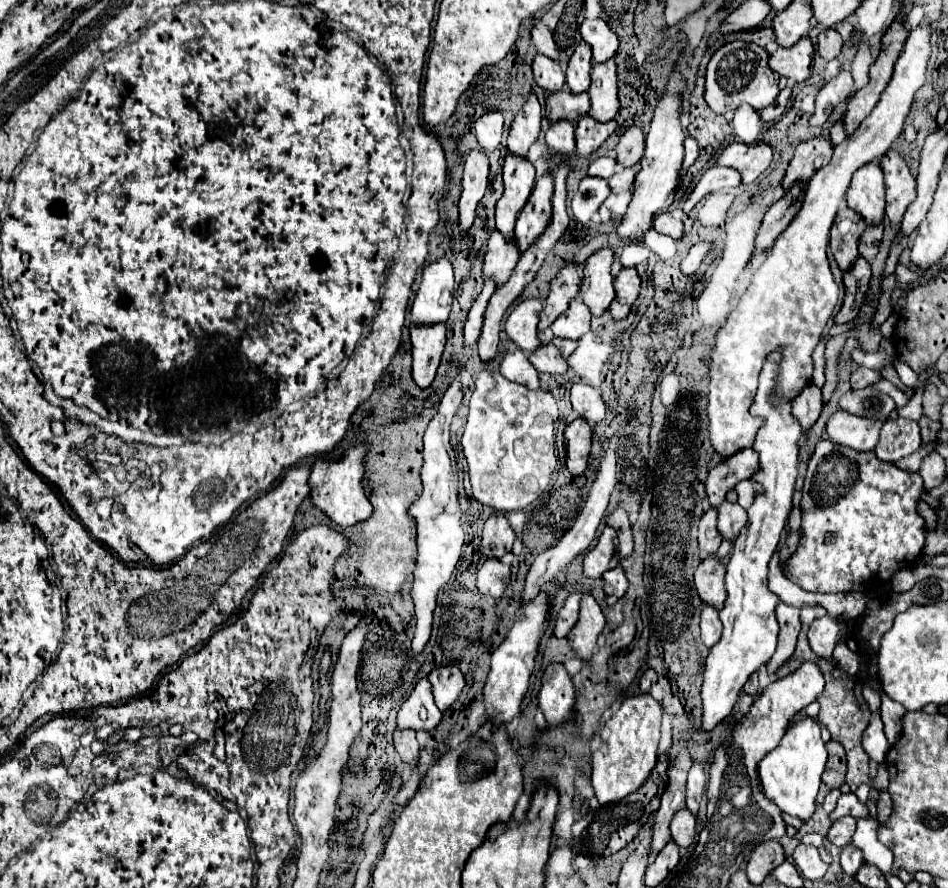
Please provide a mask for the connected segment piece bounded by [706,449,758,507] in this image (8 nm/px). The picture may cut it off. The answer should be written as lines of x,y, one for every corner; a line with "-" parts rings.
742,449
740,453
724,459
708,473
706,481
706,493
712,507
718,507
726,493
736,487
736,483
750,479
758,471
758,457
752,453
752,449

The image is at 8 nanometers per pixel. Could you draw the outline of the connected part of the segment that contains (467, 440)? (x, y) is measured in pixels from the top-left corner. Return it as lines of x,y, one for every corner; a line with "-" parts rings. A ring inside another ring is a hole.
480,371
476,377
476,387
470,397
470,411
464,435
460,439
464,457
468,461
472,495
490,505
496,511
514,511
524,509
546,489
552,479
552,473
558,465
556,443
554,443
554,423
558,421
558,405
550,391
546,389
528,389
520,383
512,383
502,377
498,371

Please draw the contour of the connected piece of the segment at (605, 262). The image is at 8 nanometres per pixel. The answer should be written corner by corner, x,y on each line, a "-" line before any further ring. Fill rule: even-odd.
610,247
594,251
584,263
580,297
590,307
592,315
602,315
614,299
612,273
610,273
612,263
614,263
614,251

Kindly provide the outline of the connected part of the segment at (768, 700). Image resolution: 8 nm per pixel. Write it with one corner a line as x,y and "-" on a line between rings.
806,661
800,669
796,669
794,673
776,679
774,683
770,683
752,703
750,713
746,717
742,717
742,721
736,725
736,729
732,731
732,743
738,745
742,749
742,763
746,767
746,775
750,777
750,785
752,785
752,793
754,793
754,801
758,803
758,807
772,819
772,827
766,829
766,841
768,839
780,839
786,833
786,823
780,817
780,809
776,809
776,805
772,805
772,801
768,801
764,797
764,791
760,789
760,779
758,779
758,761
764,759
766,753
770,753
780,739
784,737
784,731
788,727
788,723
812,701
816,701
816,697
824,691
824,675
820,673
820,667
816,667
816,663

